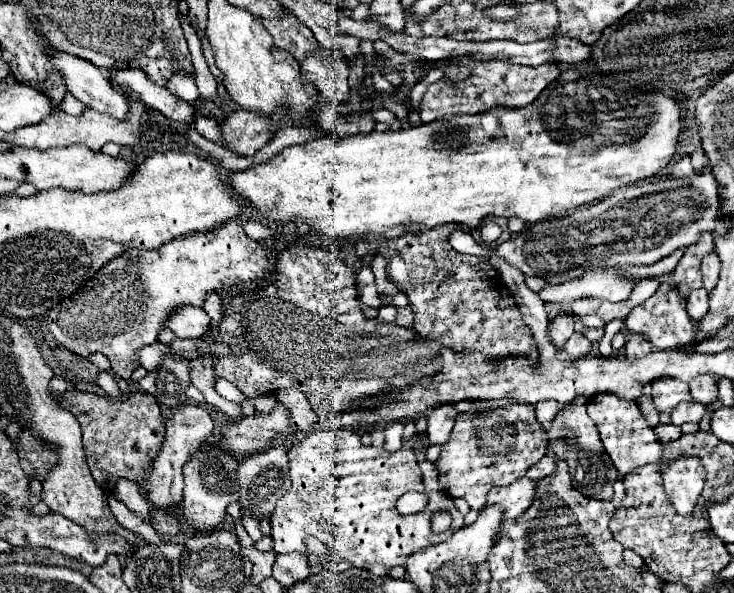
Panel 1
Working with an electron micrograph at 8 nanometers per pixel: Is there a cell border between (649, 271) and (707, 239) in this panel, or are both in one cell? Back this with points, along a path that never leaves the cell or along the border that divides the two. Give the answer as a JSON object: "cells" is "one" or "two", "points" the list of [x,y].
{"cells":"two","points":[[668,277],[675,270],[675,268],[677,268],[677,264],[679,264],[681,258],[683,258],[683,254],[685,254],[685,248]]}

